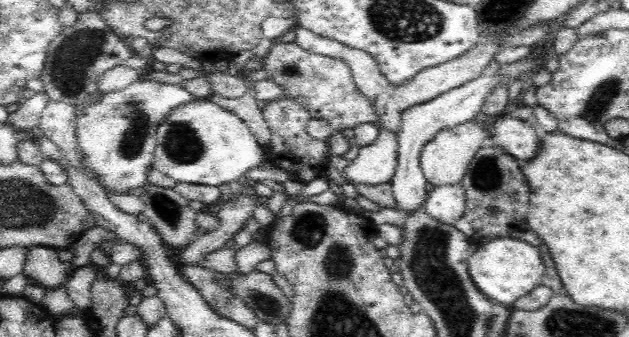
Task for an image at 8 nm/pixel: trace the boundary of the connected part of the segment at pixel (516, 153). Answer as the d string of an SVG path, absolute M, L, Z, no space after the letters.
M504 116L490 127L490 136L493 137L494 146L500 146L520 164L540 153L540 138L528 121Z

